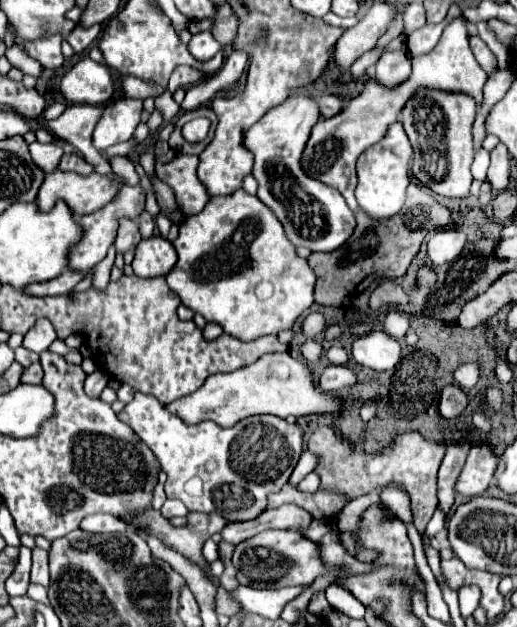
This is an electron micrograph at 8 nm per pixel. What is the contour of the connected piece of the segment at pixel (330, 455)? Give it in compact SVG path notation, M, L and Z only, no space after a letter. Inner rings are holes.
M318 427L310 439L308 449L318 457L316 473L320 475L320 489L328 489L332 493L344 495L346 499L356 499L364 495L366 491L372 491L376 485L384 485L388 481L398 481L406 487L406 491L412 497L414 507L414 523L416 529L422 533L426 529L426 523L436 511L438 499L436 499L436 473L440 467L440 461L444 457L444 445L430 443L422 439L420 433L400 433L392 447L382 449L380 453L364 453L358 447L350 447L342 441L342 437L332 427Z

